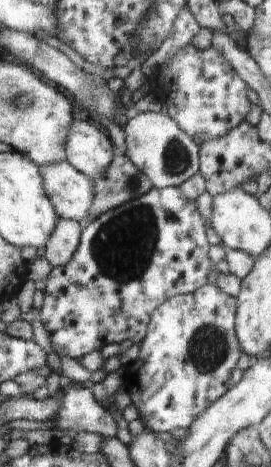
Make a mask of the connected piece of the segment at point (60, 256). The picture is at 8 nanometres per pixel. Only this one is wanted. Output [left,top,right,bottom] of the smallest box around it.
[42,218,82,269]

